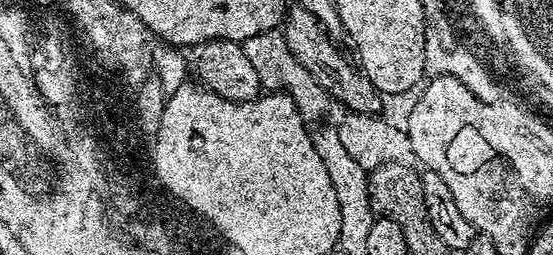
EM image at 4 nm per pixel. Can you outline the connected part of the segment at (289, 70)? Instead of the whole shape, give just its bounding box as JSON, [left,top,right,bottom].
[242,29,346,128]

